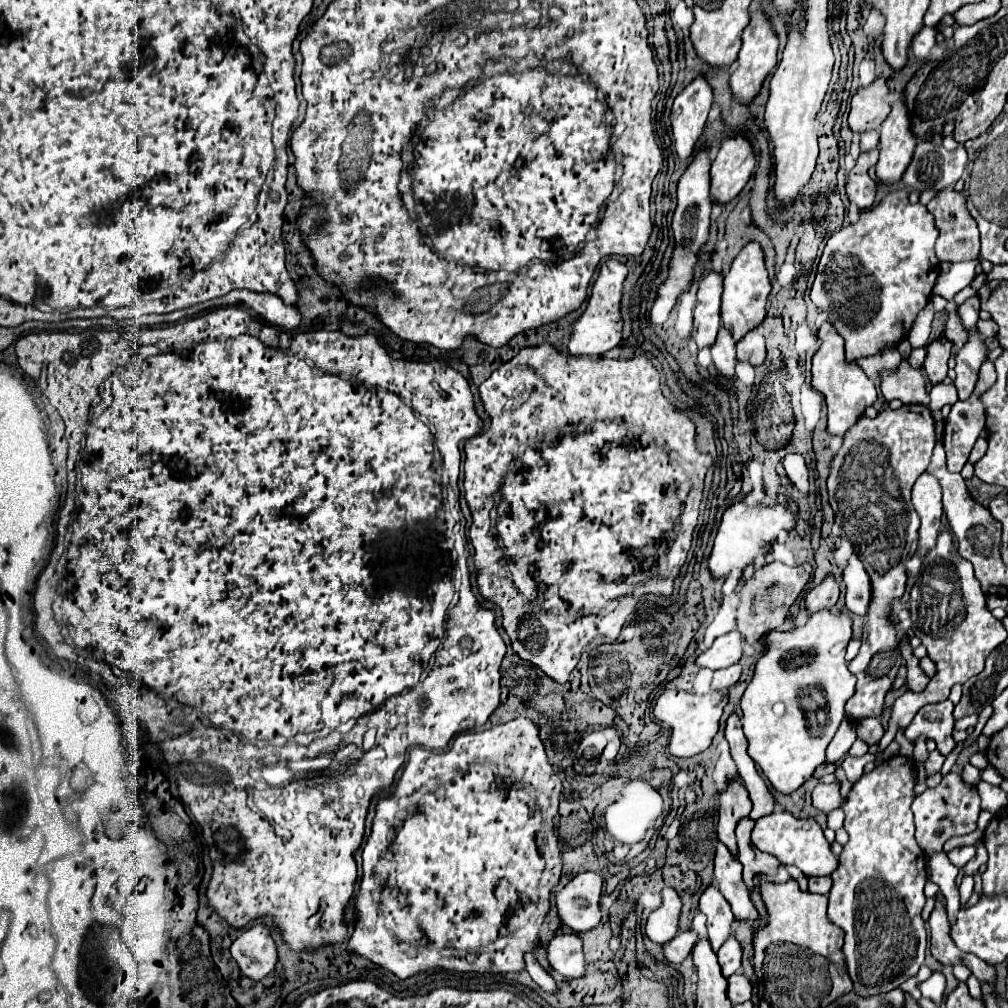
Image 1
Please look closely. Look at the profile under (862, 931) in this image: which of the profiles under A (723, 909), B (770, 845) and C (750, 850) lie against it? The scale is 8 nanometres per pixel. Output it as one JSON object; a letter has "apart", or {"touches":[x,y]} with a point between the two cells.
{"A":"apart","B":{"touches":[838,866]},"C":"apart"}

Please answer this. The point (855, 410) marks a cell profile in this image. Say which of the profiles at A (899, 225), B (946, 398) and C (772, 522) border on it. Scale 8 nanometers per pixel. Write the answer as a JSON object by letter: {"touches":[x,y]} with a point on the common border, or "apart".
{"A":{"touches":[843,340]},"B":"apart","C":"apart"}

